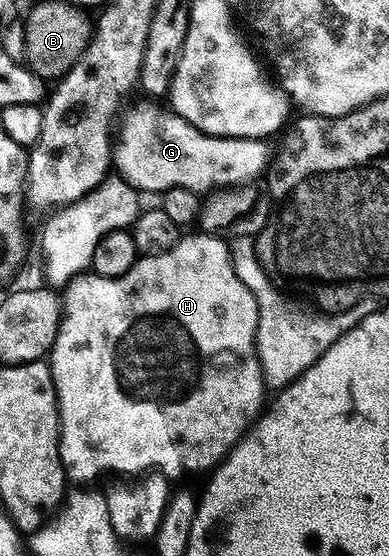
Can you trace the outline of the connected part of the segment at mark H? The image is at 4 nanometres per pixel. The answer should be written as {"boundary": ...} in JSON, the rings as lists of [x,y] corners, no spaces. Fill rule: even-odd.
{"boundary":[[[195,231],[192,237],[180,236],[178,243],[169,251],[152,257],[140,256],[133,267],[129,267],[129,271],[120,277],[98,277],[94,271],[88,271],[67,282],[61,293],[59,330],[49,354],[51,378],[59,404],[59,454],[66,476],[70,480],[72,477],[79,481],[75,483],[91,483],[94,477],[108,470],[123,473],[119,475],[142,475],[148,471],[158,471],[168,479],[176,479],[182,473],[197,473],[201,469],[214,470],[255,424],[265,405],[263,372],[259,367],[259,356],[255,353],[258,318],[257,299],[253,299],[253,291],[249,291],[249,287],[237,279],[228,242],[214,233]]]}

